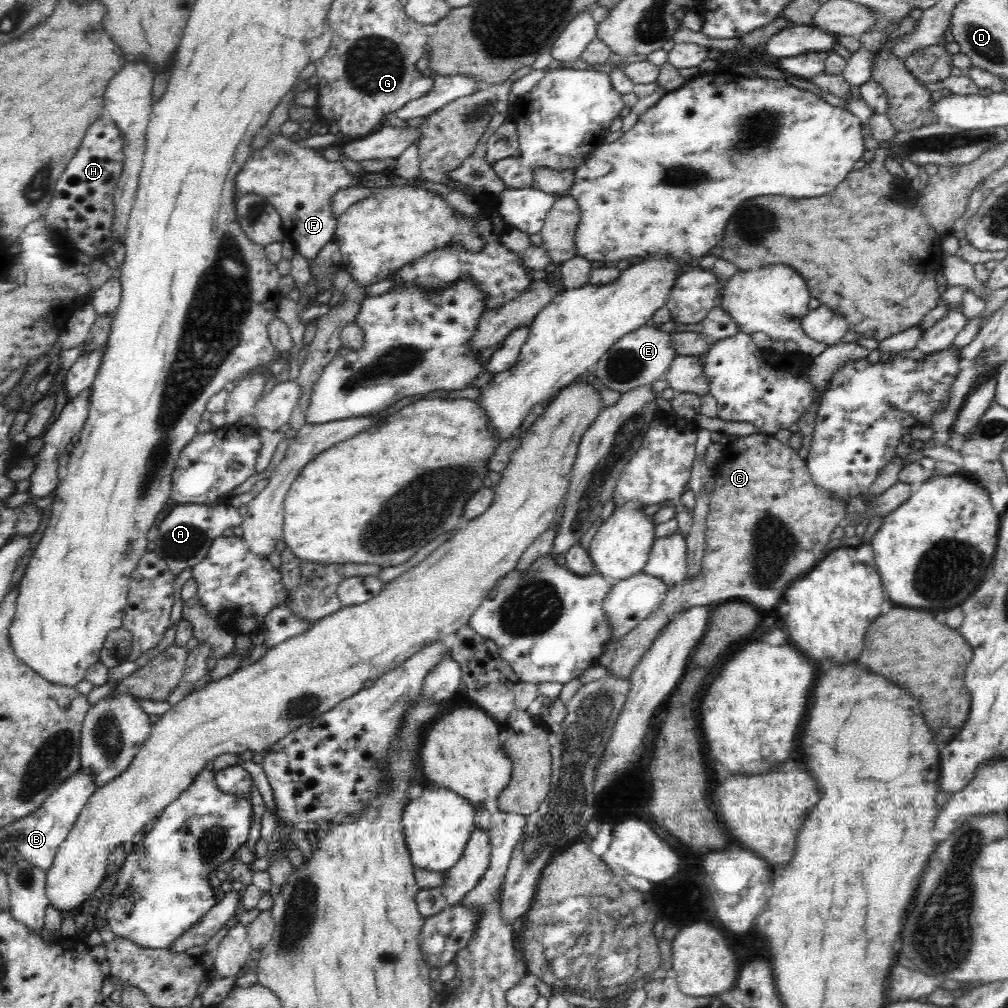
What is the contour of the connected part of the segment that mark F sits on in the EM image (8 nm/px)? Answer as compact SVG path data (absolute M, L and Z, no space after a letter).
M274 135L271 142L266 143L259 151L252 150L249 159L239 170L235 182L235 198L240 198L242 194L253 192L267 198L282 219L282 229L288 236L296 252L307 260L314 258L320 248L334 238L337 229L337 218L332 213L331 200L339 190L360 186L360 176L348 172L340 161L330 162L320 155L319 150L315 150L301 143L293 143L290 138L282 135Z

